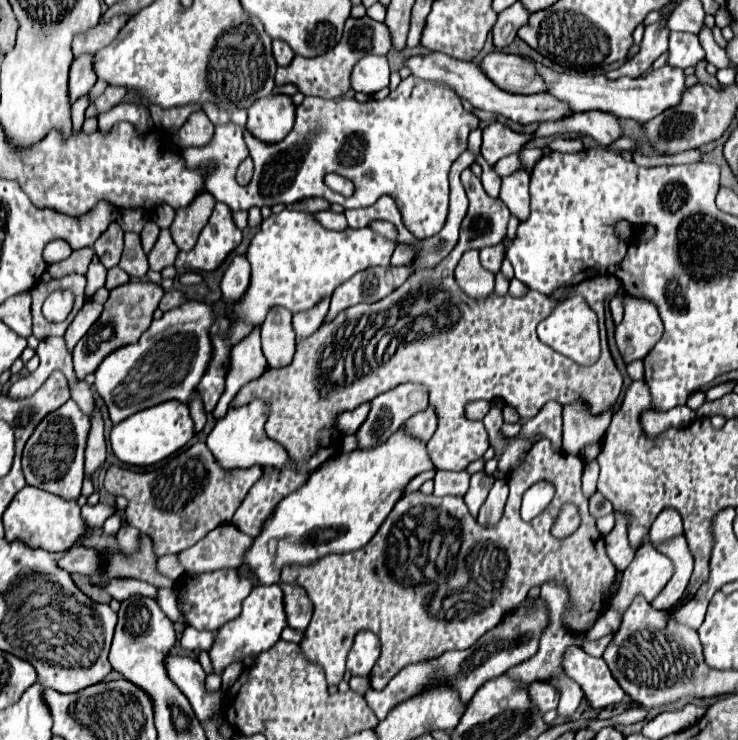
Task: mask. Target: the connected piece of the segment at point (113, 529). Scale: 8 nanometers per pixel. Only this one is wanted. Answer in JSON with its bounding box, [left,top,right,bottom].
[102,514,122,535]

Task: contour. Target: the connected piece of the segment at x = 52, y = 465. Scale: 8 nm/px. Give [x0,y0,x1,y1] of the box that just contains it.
[22,400,90,500]

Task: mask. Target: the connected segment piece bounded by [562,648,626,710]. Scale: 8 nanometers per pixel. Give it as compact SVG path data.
M570 648L566 652L562 668L570 678L580 684L586 702L592 710L602 710L620 704L626 696L626 692L612 678L606 662L602 658L592 658L584 654L580 648Z

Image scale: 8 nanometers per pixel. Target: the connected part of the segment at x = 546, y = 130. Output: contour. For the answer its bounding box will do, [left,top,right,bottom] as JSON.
[534,112,622,146]

